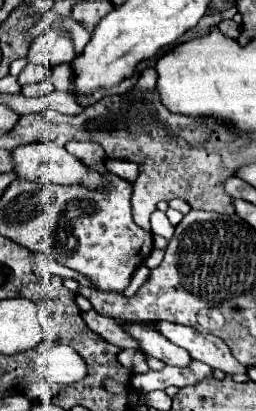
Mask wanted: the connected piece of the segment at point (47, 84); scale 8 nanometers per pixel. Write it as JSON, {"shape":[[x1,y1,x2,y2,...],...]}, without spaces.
{"shape":[[47,79,39,84,22,86,22,92,20,92,20,94,24,94,26,98,34,98,51,94,54,90,54,86,52,86,52,83]]}

